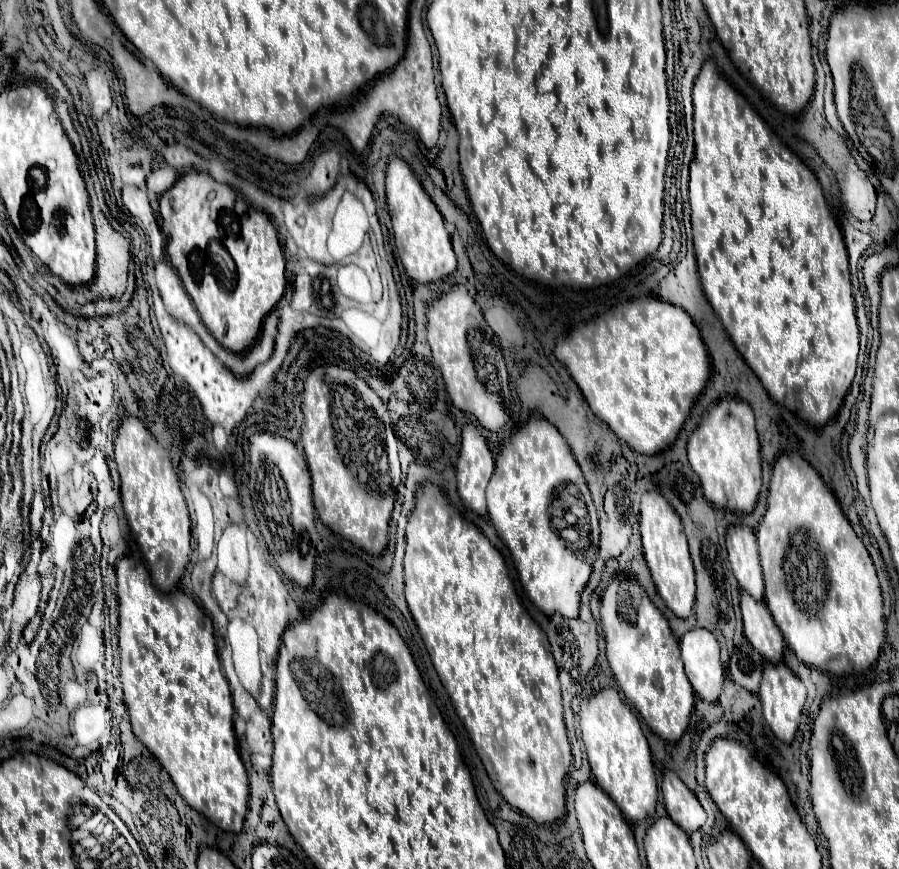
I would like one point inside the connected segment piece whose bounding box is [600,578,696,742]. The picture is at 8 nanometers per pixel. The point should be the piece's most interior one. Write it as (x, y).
(644, 655)

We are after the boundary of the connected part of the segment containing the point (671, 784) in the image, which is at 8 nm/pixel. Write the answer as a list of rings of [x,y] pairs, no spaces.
[[[666,770],[664,778],[662,778],[662,794],[664,794],[668,816],[686,834],[692,834],[704,826],[706,812],[702,810],[698,798],[670,770]]]

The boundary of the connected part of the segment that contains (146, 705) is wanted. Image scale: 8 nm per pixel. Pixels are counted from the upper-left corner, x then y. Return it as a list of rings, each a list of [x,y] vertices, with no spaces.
[[[120,558],[118,564],[116,564],[116,578],[118,578],[118,640],[120,640],[120,660],[122,660],[122,664],[120,664],[120,680],[122,680],[124,704],[126,704],[128,714],[130,714],[132,730],[134,730],[136,738],[156,756],[156,760],[162,764],[162,768],[170,774],[170,778],[172,778],[178,794],[186,800],[188,806],[192,806],[196,812],[204,814],[214,826],[218,826],[218,828],[222,828],[226,832],[238,834],[242,830],[244,814],[248,810],[248,772],[246,772],[246,768],[244,768],[244,764],[240,760],[240,754],[238,754],[238,742],[236,742],[236,734],[234,734],[234,726],[232,726],[232,716],[234,716],[232,696],[230,696],[228,680],[224,678],[222,668],[220,668],[212,620],[182,590],[176,590],[172,594],[160,592],[152,584],[150,574],[148,574],[144,562],[140,562],[140,560]]]

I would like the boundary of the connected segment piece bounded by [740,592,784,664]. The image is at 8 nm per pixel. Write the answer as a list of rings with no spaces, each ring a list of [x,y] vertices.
[[[742,592],[740,610],[744,620],[744,636],[768,662],[780,662],[784,656],[784,638],[774,624],[764,602],[756,602],[750,594]]]

